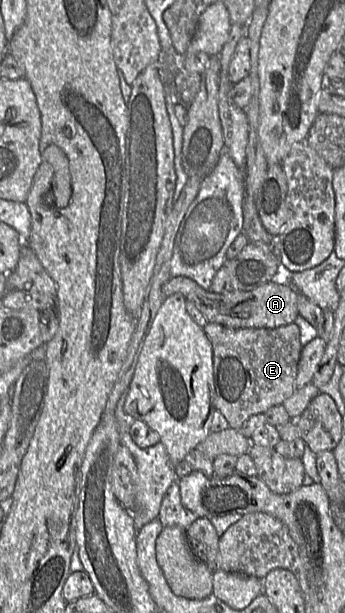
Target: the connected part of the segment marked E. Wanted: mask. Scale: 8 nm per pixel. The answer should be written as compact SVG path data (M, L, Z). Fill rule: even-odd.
M292 322L277 328L229 328L207 323L203 328L213 352L215 406L228 421L229 428L239 430L251 416L264 413L275 405L283 404L295 391L298 362L303 346L299 327Z

